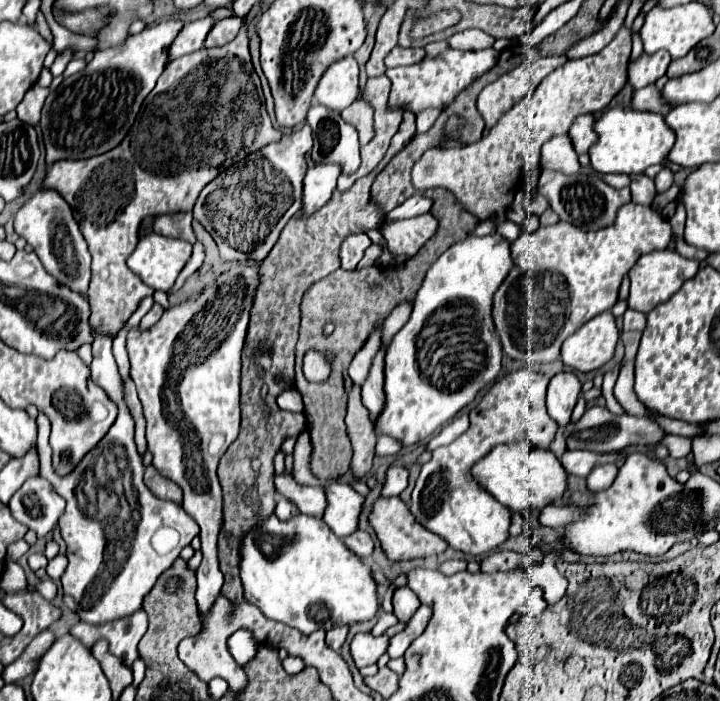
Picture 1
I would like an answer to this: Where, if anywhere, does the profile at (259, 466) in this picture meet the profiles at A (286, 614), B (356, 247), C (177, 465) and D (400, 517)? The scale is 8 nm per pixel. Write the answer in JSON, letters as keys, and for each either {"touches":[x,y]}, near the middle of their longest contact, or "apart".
{"A":{"touches":[238,554]},"B":{"touches":[343,241]},"C":{"touches":[238,431]},"D":"apart"}

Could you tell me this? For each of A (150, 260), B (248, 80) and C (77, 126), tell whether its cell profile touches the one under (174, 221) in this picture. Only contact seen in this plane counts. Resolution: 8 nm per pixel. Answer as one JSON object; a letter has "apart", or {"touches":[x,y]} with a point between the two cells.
{"A":{"touches":[170,236]},"B":{"touches":[173,212]},"C":"apart"}

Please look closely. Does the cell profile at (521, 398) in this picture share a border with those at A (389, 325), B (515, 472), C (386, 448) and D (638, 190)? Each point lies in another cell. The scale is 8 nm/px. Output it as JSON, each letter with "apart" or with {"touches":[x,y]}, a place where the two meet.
{"A":"apart","B":{"touches":[487,454]},"C":"apart","D":"apart"}

